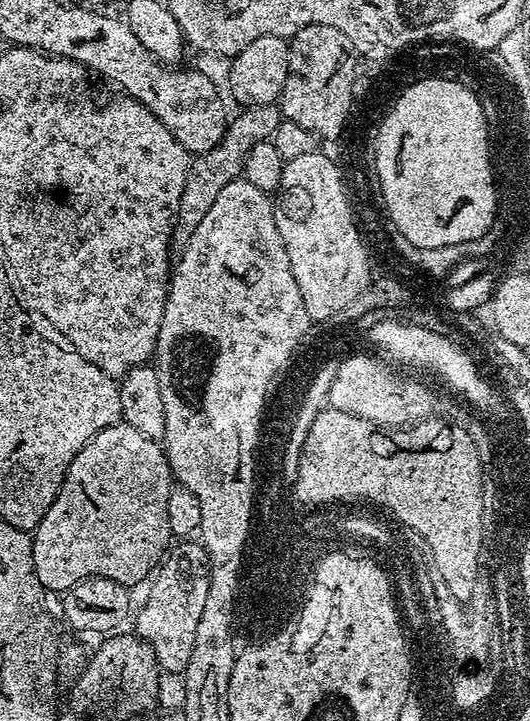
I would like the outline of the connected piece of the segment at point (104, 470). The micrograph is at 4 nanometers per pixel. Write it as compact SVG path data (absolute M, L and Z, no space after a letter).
M123 422L98 433L80 451L78 458L70 462L70 470L62 482L58 498L54 498L54 506L46 510L42 522L34 530L32 561L41 589L48 591L49 588L52 592L63 594L91 576L135 586L148 571L151 573L161 563L169 547L166 498L170 498L173 483L172 467L168 465L163 447L157 441L145 438Z

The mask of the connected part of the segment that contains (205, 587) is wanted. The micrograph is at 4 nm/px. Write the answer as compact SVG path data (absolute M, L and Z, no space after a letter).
M203 543L177 544L180 545L176 549L173 547L163 557L155 573L156 581L148 592L148 601L145 602L144 609L141 612L139 609L134 616L135 635L152 645L156 662L164 674L168 672L182 674L186 670L190 654L194 654L194 634L198 634L198 622L202 618L202 610L206 607L206 594L210 594L211 566L208 564L208 551Z

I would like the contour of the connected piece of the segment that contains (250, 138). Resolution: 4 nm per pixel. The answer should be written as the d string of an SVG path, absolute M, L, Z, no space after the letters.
M276 104L266 106L254 106L237 111L228 121L218 146L214 146L209 152L202 152L191 157L188 173L186 174L186 186L182 186L182 202L178 202L176 211L176 225L172 227L172 248L182 250L190 242L190 234L198 230L198 225L202 223L202 218L206 218L206 213L210 206L214 206L218 194L230 182L241 179L246 154L258 146L258 142L271 140L278 130L282 117L280 109Z

